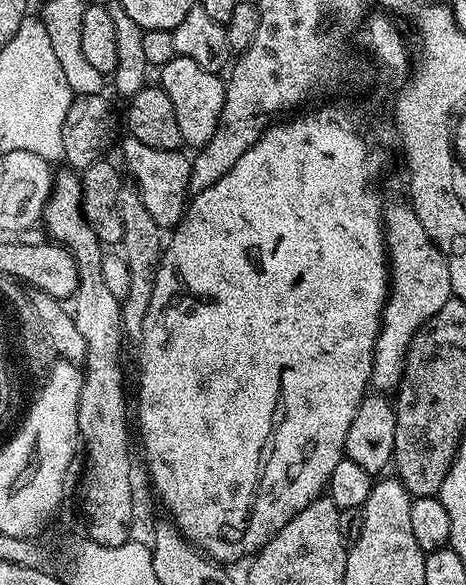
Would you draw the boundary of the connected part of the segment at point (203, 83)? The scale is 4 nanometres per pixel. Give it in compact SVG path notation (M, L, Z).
M177 55L161 69L161 76L161 86L165 94L169 94L169 102L173 102L173 114L177 114L177 128L181 130L184 145L191 150L204 148L209 138L213 138L225 106L227 86L224 77L205 70L205 66L193 62L193 58Z

